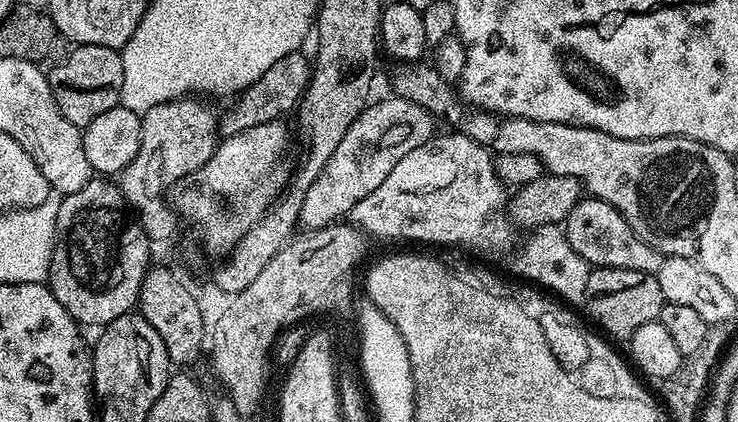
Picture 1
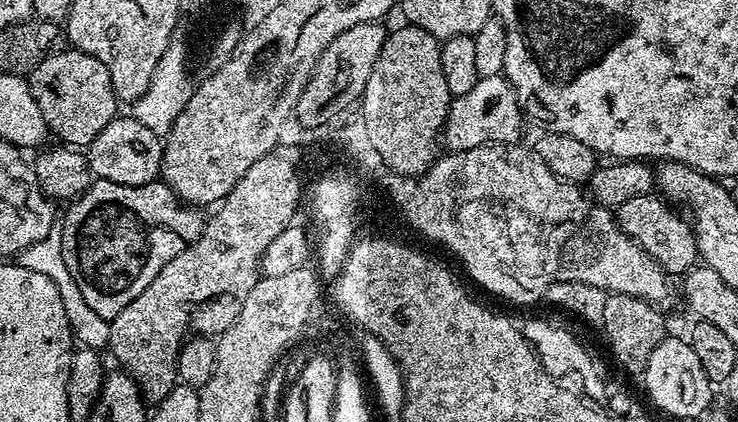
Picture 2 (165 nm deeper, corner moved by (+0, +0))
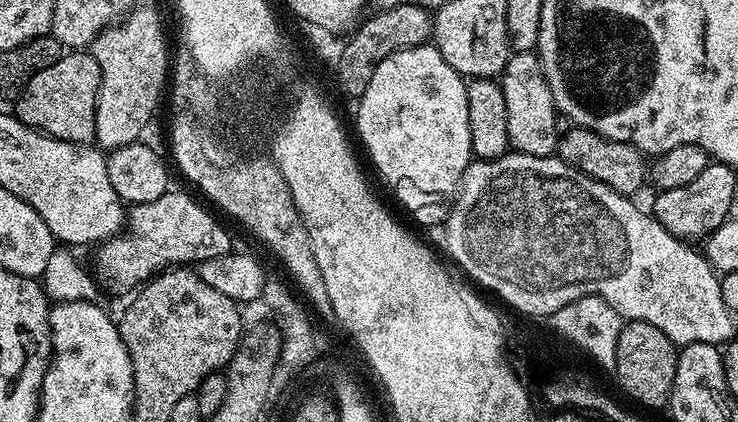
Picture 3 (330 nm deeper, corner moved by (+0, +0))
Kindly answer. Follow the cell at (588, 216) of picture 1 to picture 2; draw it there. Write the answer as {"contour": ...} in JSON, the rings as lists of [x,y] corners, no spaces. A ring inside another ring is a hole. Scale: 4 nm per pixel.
{"contour":[[[656,194],[630,198],[630,202],[622,202],[622,206],[614,212],[624,233],[634,243],[640,244],[642,250],[646,250],[646,254],[650,254],[650,258],[654,258],[654,262],[658,262],[672,278],[683,277],[698,264],[696,233],[691,223],[679,214],[681,215],[673,205]]]}

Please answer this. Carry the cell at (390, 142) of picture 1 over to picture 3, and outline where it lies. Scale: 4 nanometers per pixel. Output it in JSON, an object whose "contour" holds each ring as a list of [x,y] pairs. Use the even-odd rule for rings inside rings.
{"contour":[[[513,51],[498,80],[506,98],[506,126],[509,145],[517,152],[531,156],[551,156],[558,148],[556,103],[550,94],[550,86],[544,77],[540,57],[535,51]]]}

